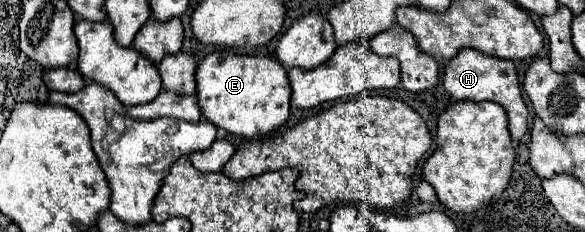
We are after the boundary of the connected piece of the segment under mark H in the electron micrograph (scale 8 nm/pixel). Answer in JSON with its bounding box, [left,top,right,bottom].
[443,48,529,140]

